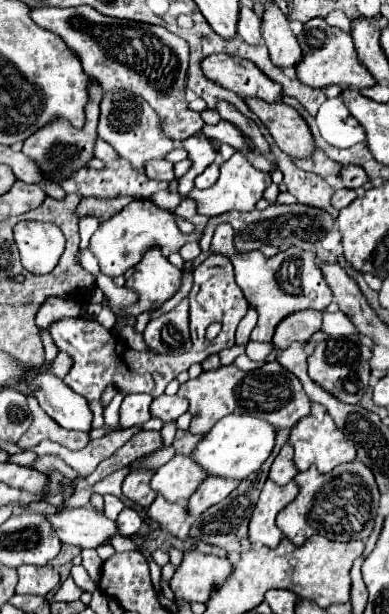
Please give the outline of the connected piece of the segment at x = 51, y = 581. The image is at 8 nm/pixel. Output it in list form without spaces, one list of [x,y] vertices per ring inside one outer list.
[[[19,566],[17,594],[47,596],[55,586],[59,586],[59,574],[51,566]]]

